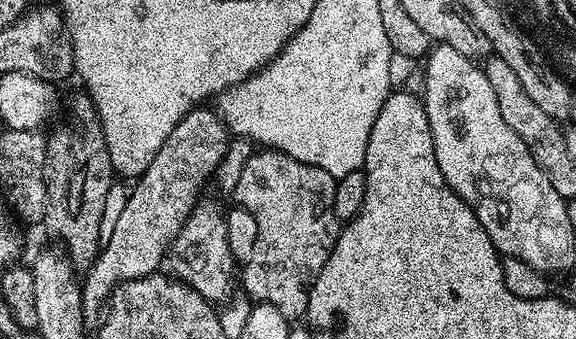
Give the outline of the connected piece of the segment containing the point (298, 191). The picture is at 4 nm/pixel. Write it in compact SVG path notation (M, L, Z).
M256 150L256 153L245 162L244 169L241 170L240 177L236 180L236 200L252 215L252 220L256 223L256 245L253 246L252 253L248 256L248 261L245 264L243 261L242 264L242 288L243 284L245 288L243 291L253 301L274 306L274 310L278 310L278 314L285 316L289 322L300 322L307 317L310 290L314 286L318 274L322 274L322 266L326 266L326 262L336 245L338 235L338 221L334 214L334 190L336 189L336 181L330 174L326 174L326 170L318 170L318 166L310 166L306 162L298 162L293 156L288 156L284 152L275 150Z

